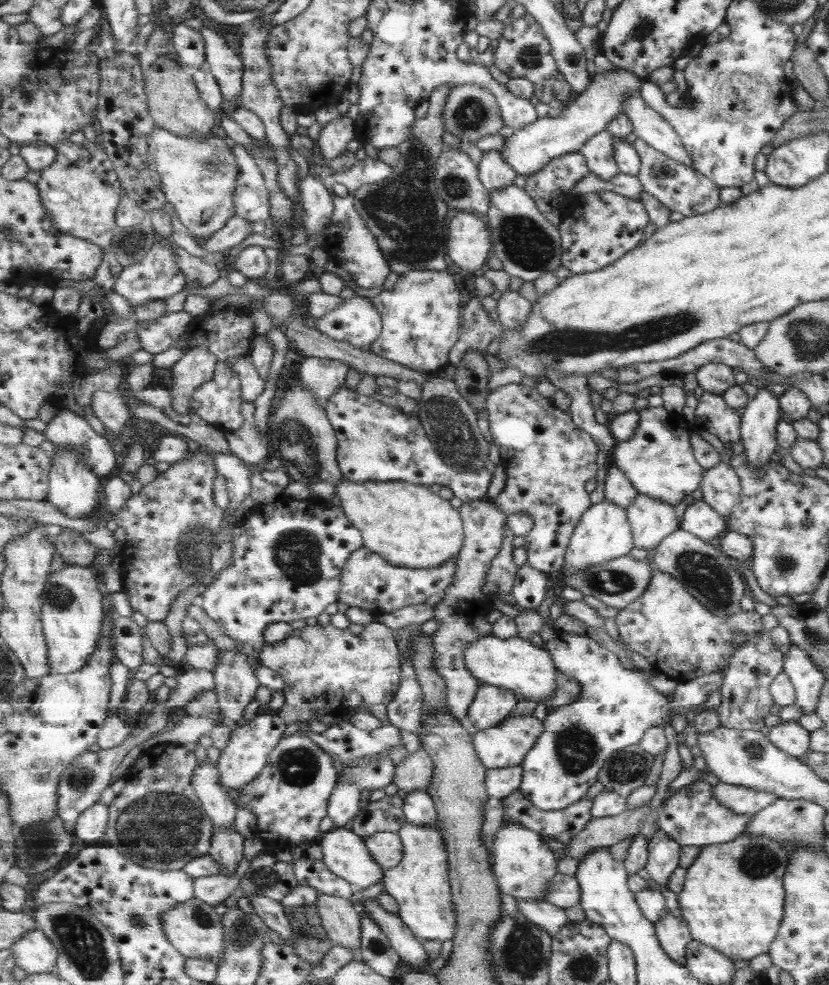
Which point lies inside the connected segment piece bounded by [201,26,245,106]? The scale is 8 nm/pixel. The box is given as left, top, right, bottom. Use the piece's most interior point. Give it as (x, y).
(229, 67)

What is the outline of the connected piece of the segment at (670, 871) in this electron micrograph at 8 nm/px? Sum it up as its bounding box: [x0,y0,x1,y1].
[647,830,683,887]

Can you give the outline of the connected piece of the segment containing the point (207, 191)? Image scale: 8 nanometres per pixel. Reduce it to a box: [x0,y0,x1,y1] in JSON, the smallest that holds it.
[149,124,242,242]

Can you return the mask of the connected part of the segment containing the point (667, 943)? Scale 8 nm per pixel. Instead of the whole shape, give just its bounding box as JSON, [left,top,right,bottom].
[656,910,692,966]

